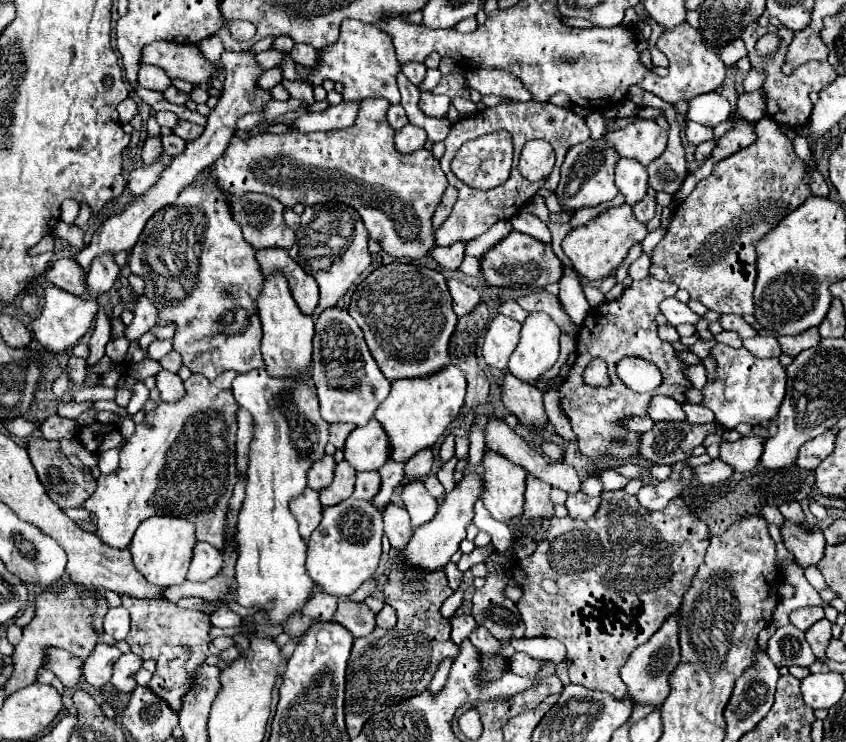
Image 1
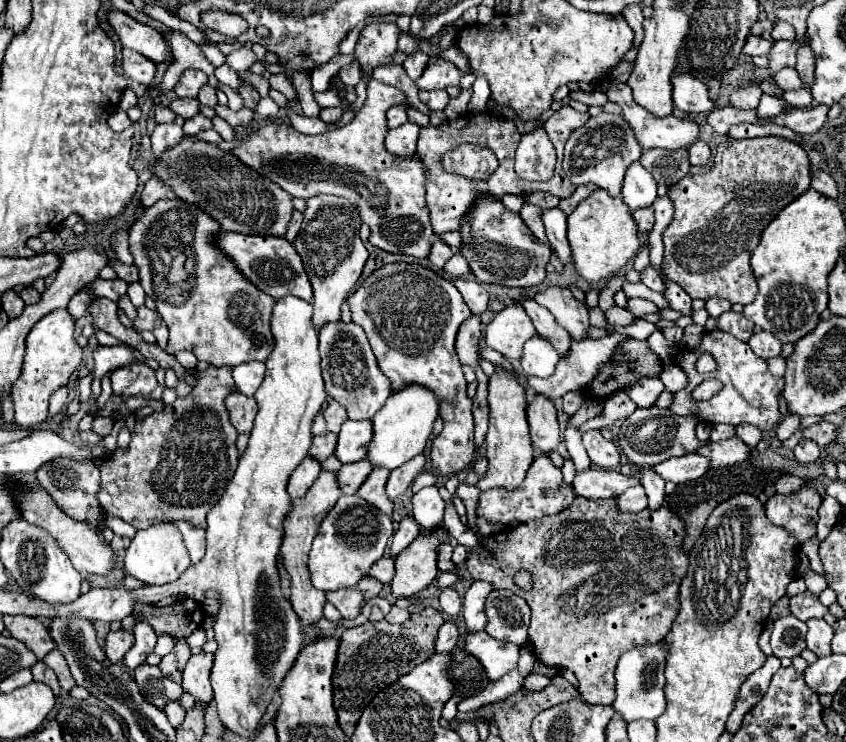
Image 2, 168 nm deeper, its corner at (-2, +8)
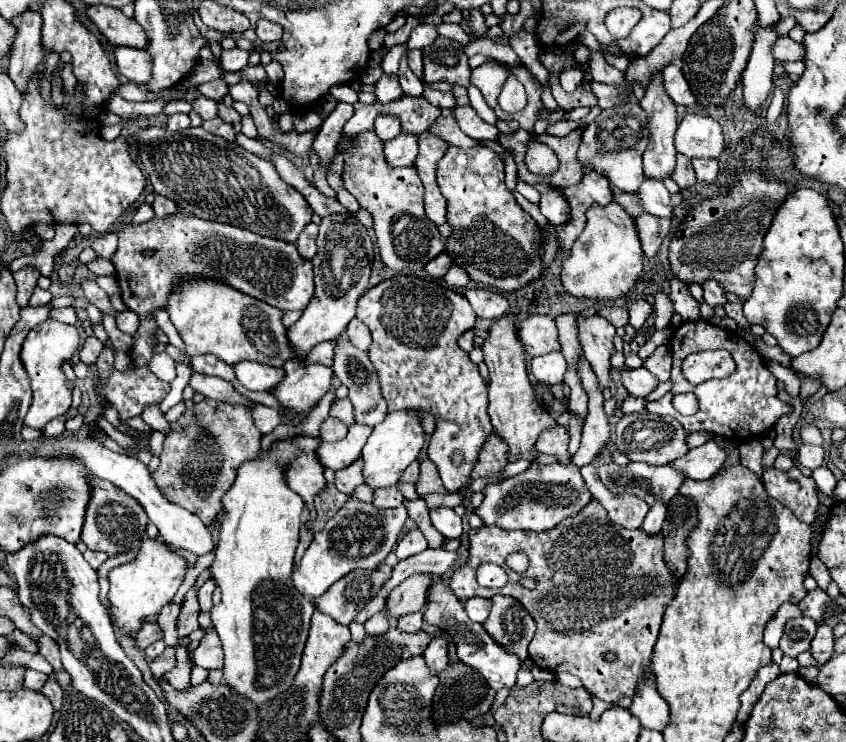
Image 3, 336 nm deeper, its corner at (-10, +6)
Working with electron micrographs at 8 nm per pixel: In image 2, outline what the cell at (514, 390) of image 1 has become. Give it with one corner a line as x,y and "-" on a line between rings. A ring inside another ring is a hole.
538,395
528,405
528,423
530,423
530,435
534,447
540,447
540,451
548,453
554,451
560,443
560,431
556,421
556,407
550,399
544,395

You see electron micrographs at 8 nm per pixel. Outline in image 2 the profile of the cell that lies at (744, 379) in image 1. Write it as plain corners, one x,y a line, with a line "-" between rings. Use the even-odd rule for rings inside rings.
706,331
700,339
700,345
694,347
694,349
680,349
676,353
676,365
686,373
688,377
688,385
678,391
674,395
674,401
672,405
668,407
674,415
682,415
682,417
694,417
698,421
706,421
706,423
730,423
730,425
740,425
740,423
750,423
762,431
770,431
774,429
782,415
780,415
780,407
778,407
778,395
782,393
782,377
774,377
770,371
768,371
768,365
766,365
766,359
754,355
754,351
750,349
748,343
732,337
730,333
726,331
-
702,353
712,353
714,359
718,361
718,371
714,373
708,373
708,375
700,375
696,369
694,369
694,363
696,359
702,355
-
704,379
718,379
722,381
722,389
708,401
692,401
690,399
690,391
702,383

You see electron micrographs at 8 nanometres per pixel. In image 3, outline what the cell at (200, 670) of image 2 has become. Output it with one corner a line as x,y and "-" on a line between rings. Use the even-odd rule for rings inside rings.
206,631
206,637
196,647
192,659
198,667
202,667
206,671
222,669
224,655
222,655
222,645
220,645
220,639
218,639
216,631

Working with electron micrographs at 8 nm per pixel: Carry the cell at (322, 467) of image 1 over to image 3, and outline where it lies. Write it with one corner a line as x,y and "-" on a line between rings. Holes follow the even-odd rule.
328,417
320,427
320,439
330,441
330,443
340,441
342,437
346,437
346,433
348,433
348,427
342,421
332,419
332,417

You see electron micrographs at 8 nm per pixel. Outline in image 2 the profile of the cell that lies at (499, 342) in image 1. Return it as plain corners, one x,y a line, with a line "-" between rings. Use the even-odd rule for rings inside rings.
510,305
500,311
486,327
486,345
508,359
520,359
524,343
536,335
536,329
522,305

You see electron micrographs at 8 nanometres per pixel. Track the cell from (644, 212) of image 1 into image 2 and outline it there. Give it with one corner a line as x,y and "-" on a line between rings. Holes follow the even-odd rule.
652,207
636,209
636,211
632,211
632,217
634,217
640,233
648,233
654,227
654,209

